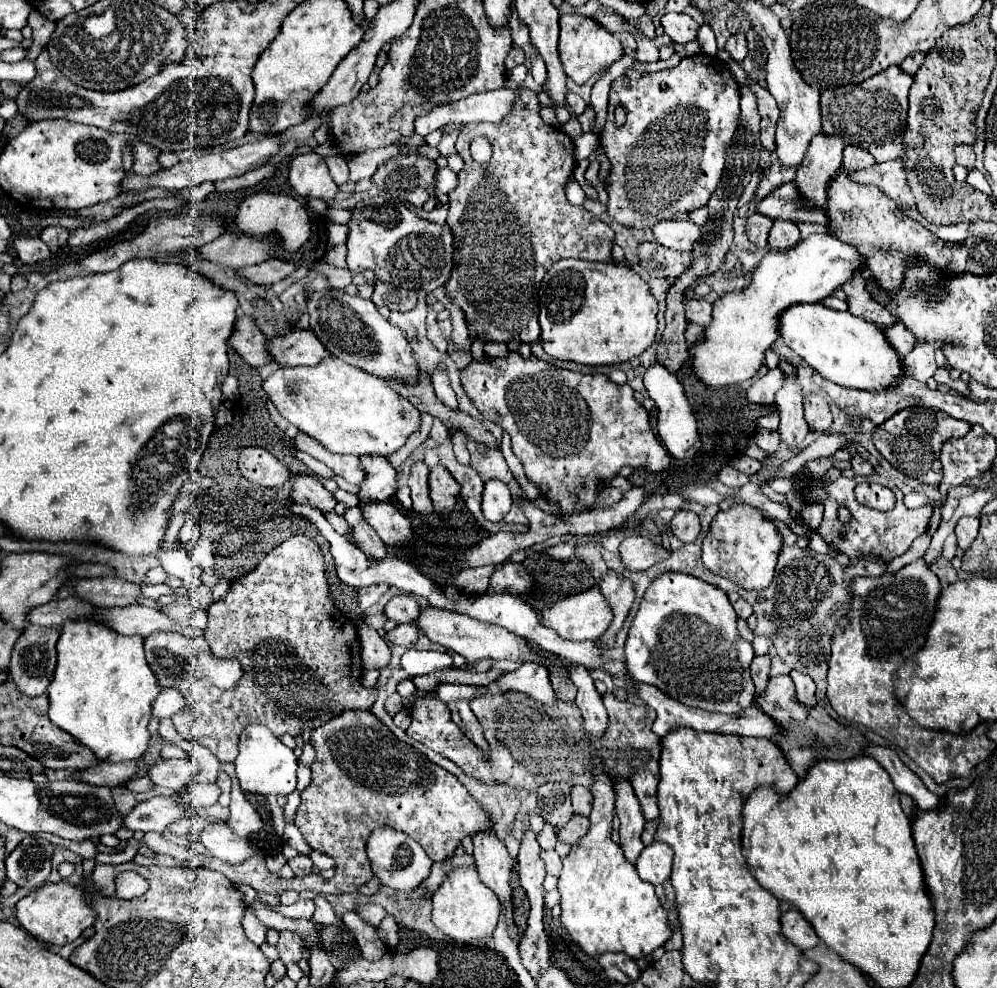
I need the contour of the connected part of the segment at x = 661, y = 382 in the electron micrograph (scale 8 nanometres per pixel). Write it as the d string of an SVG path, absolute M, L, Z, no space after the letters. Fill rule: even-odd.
M656 361L656 363L652 363L648 367L648 371L644 375L644 385L648 389L648 397L658 407L658 435L660 435L666 451L676 459L692 459L692 457L696 457L700 453L702 441L700 441L700 435L698 435L694 413L690 409L688 397L684 393L684 387L682 387L678 375Z

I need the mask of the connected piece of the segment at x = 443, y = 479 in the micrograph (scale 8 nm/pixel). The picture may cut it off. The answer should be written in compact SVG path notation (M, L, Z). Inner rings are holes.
M434 467L428 477L430 497L434 503L436 513L450 513L458 501L460 485L444 467Z

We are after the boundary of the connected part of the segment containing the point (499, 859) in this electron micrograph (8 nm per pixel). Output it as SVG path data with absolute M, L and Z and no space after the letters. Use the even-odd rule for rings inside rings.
M494 831L478 833L474 841L474 861L478 875L484 885L488 885L500 899L502 907L506 909L506 927L510 937L520 943L522 935L514 923L512 915L512 887L510 887L510 871L514 865L514 859L508 855L506 847L496 839Z

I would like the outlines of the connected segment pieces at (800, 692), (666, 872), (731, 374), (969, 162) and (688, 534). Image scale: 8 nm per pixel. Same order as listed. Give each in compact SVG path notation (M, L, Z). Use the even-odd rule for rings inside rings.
M792 671L790 677L792 677L794 685L796 685L796 697L798 697L798 701L800 701L802 705L806 705L806 707L816 707L818 701L816 701L816 697L814 697L814 691L816 691L814 681L812 681L810 677L798 673L798 671Z
M652 843L648 847L644 847L642 855L638 857L636 863L638 875L642 881L648 881L650 885L656 887L656 895L660 897L662 903L666 903L664 897L664 881L670 879L670 871L672 871L672 849L664 843Z
M814 233L790 251L768 253L754 271L748 289L714 301L712 323L706 327L704 341L696 345L696 353L692 355L696 375L710 387L738 385L750 379L764 363L764 351L778 337L778 313L782 309L794 303L818 303L826 299L838 287L850 283L854 273L864 267L866 257L832 233Z
M958 145L956 147L956 163L964 165L966 169L974 169L974 163L976 163L974 147L972 145Z
M680 509L676 515L674 515L674 519L672 519L672 523L670 523L670 529L672 529L672 533L680 539L680 541L684 541L684 543L694 543L696 539L698 539L698 535L700 535L700 517L694 513L694 511L686 511L686 509Z

